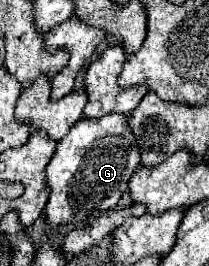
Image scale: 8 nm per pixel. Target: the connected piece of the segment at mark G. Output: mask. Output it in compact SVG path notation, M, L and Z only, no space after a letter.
M108 114L102 118L94 118L94 120L90 118L78 120L72 126L72 130L58 142L54 156L46 166L46 184L50 188L50 198L44 210L44 220L52 228L60 228L66 224L82 222L82 216L84 216L84 222L90 222L92 218L100 216L100 212L108 212L116 208L118 200L128 190L128 180L138 168L138 162L140 162L140 152L128 128L128 116Z

